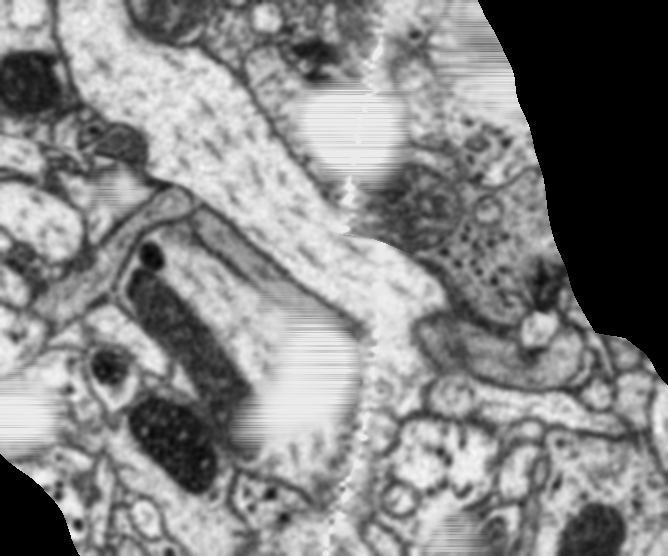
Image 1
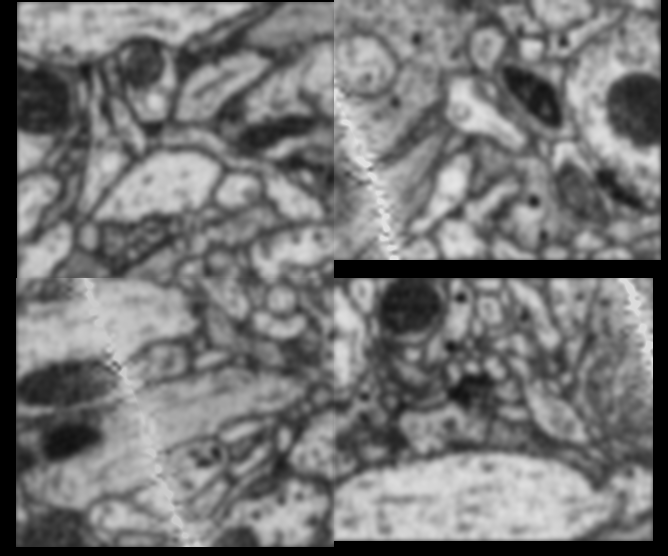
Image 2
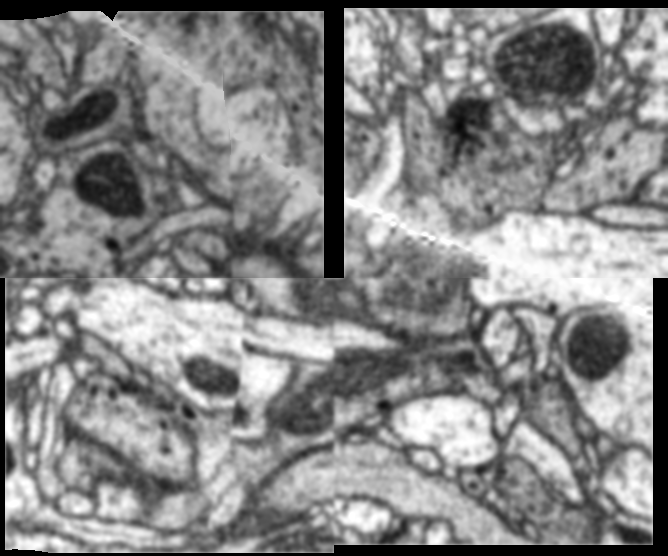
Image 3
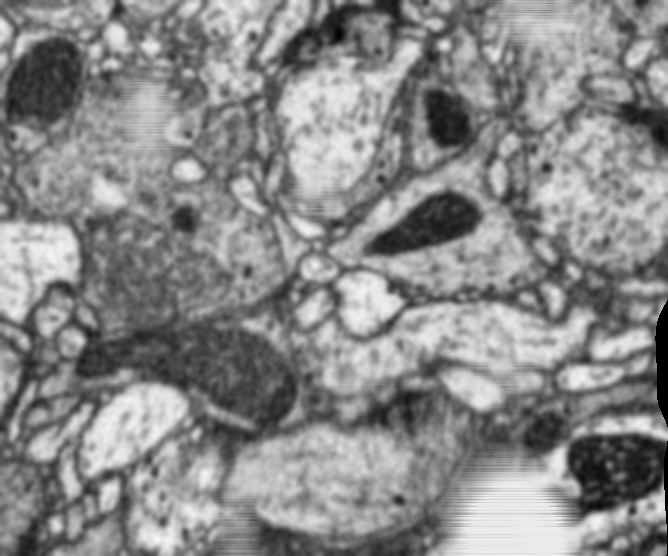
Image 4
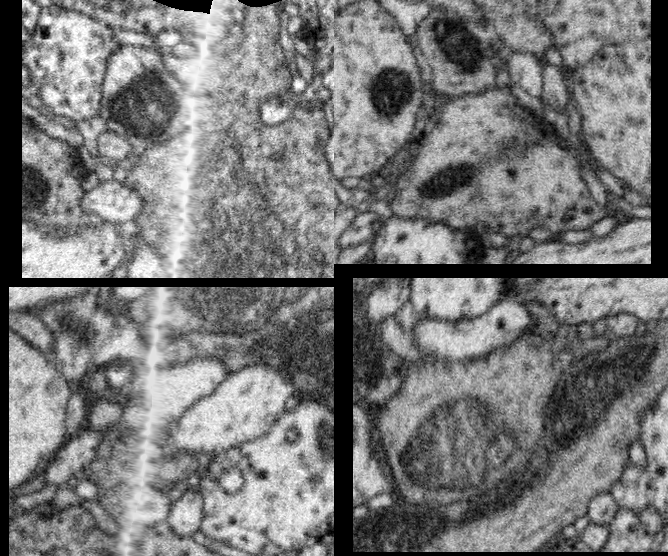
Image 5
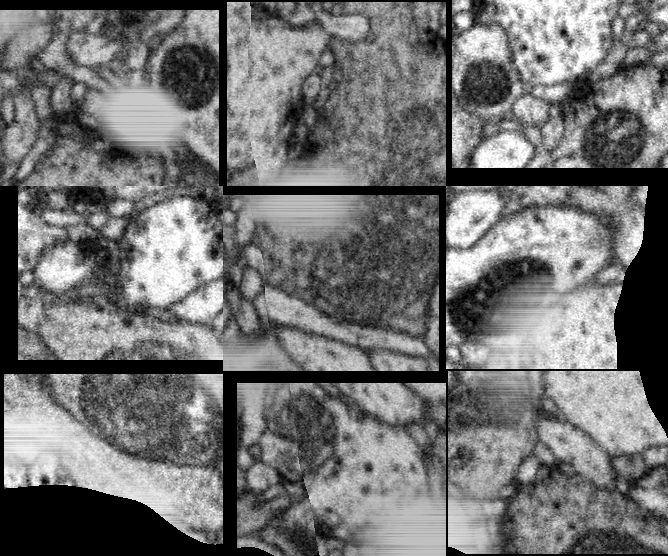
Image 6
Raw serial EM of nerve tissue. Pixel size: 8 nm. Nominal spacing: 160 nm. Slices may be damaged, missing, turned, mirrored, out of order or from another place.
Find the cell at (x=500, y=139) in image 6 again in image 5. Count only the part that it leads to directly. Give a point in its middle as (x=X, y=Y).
(x=111, y=201)

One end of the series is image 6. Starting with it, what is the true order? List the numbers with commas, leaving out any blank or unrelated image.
6, 5, 4, 3, 2, 1

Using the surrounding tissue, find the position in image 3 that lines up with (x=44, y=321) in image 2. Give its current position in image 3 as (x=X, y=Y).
(x=260, y=354)

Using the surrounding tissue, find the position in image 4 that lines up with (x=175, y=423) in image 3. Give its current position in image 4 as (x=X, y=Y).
(x=378, y=455)

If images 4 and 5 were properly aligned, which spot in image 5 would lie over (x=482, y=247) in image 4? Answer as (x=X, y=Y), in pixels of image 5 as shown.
(x=552, y=183)

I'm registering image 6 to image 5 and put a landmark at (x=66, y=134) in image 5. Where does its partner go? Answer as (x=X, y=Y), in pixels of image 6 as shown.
(x=565, y=83)

